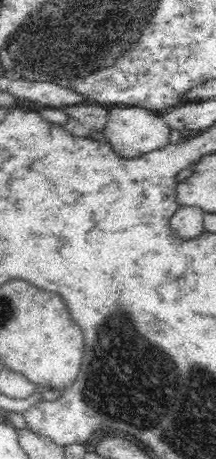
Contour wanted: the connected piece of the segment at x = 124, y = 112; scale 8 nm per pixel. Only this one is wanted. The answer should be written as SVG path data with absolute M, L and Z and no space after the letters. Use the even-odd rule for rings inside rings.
M119 106L109 111L103 136L120 157L134 158L170 144L170 131L159 113L139 107Z

